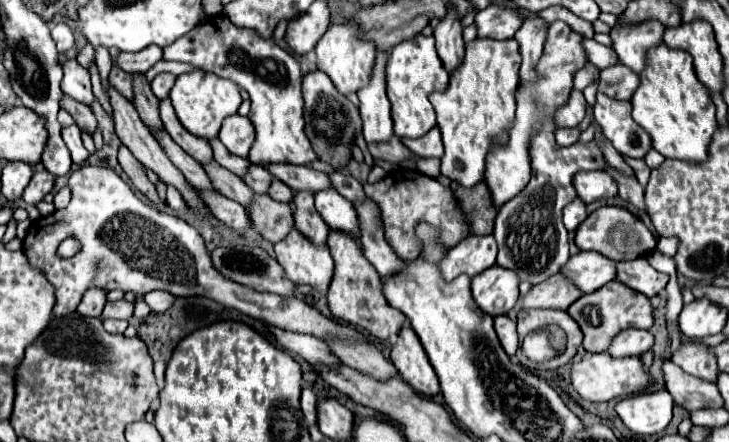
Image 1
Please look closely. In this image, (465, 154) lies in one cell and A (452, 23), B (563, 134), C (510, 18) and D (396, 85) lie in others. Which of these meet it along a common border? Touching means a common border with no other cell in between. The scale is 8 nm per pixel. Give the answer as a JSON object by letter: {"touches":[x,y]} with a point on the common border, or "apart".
{"A":{"touches":[462,60]},"B":"apart","C":{"touches":[494,38]},"D":{"touches":[432,103]}}

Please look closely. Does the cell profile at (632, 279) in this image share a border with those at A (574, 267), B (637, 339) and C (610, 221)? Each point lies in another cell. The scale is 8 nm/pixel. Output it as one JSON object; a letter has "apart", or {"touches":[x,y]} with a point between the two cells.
{"A":{"touches":[616,270]},"B":"apart","C":{"touches":[631,259]}}

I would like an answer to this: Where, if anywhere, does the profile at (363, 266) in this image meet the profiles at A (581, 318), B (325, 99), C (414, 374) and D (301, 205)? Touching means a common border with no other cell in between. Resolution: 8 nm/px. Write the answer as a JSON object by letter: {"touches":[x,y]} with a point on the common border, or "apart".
{"A":"apart","B":"apart","C":{"touches":[400,330]},"D":{"touches":[327,238]}}

